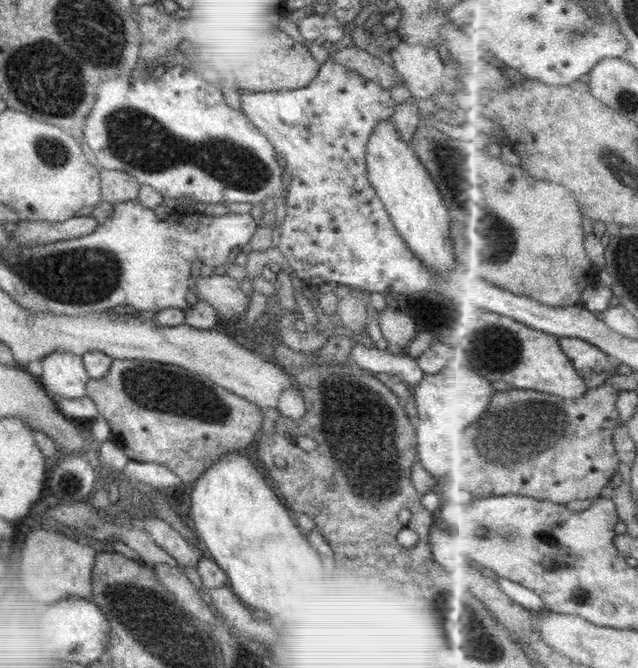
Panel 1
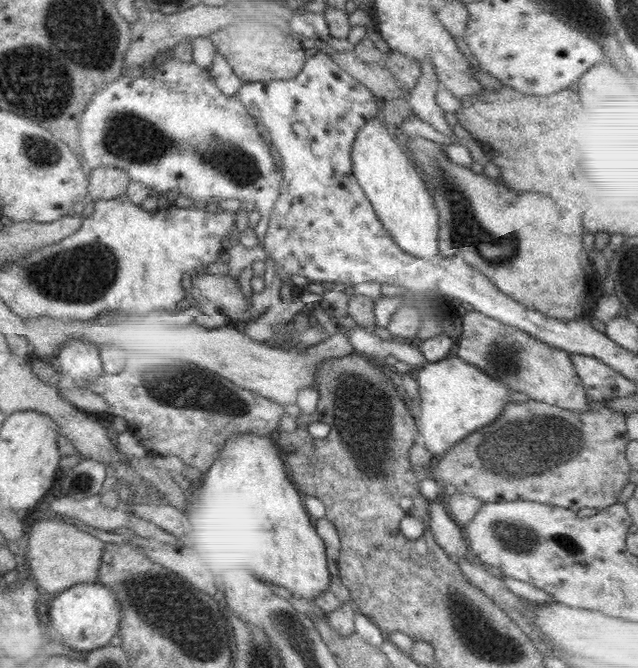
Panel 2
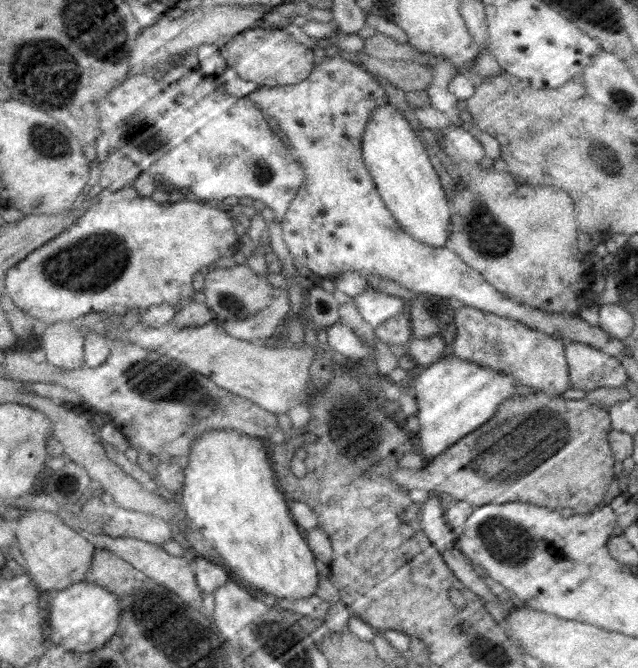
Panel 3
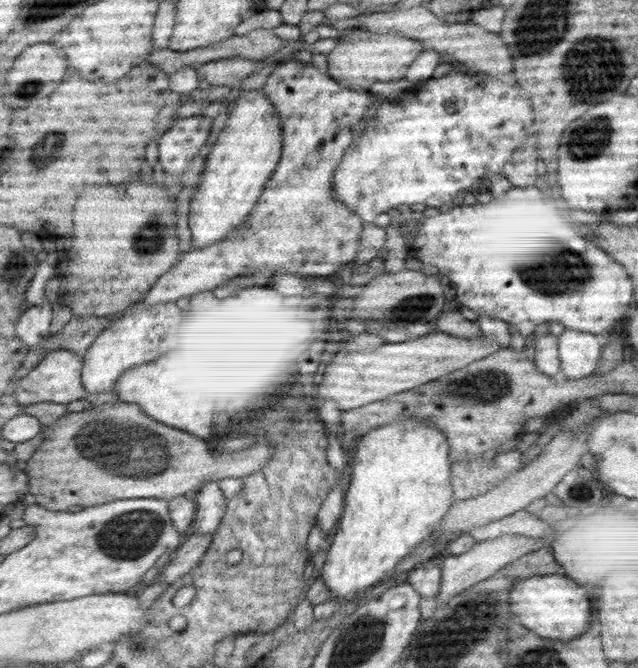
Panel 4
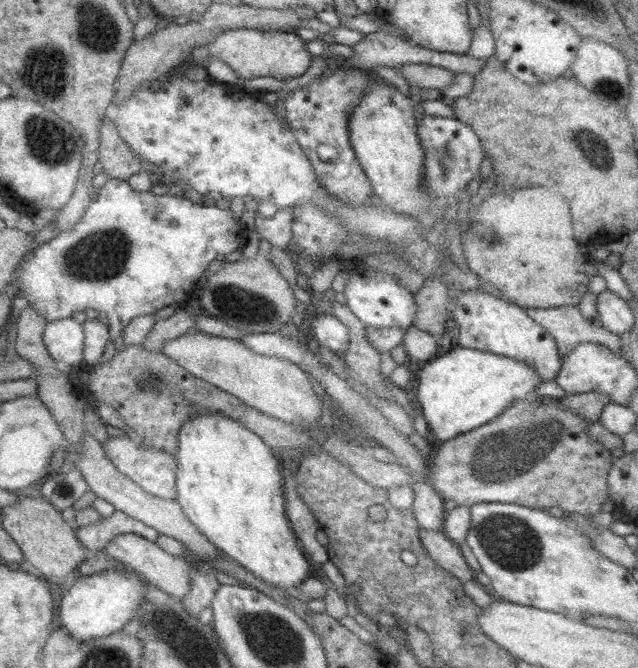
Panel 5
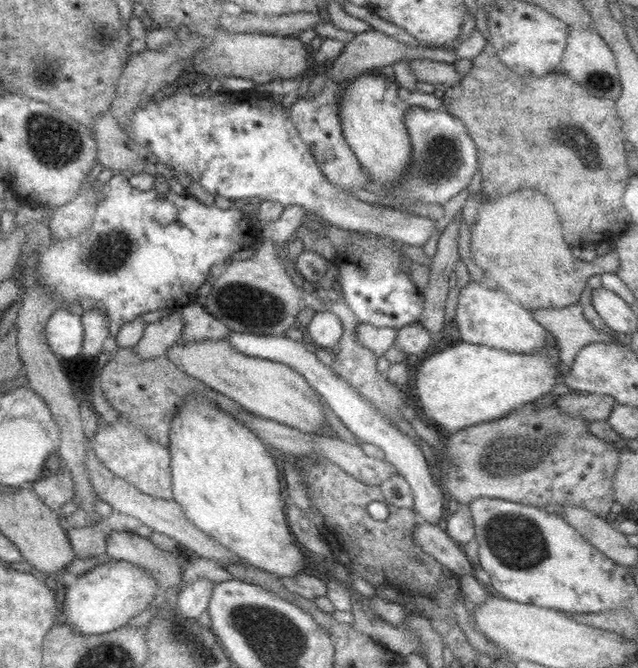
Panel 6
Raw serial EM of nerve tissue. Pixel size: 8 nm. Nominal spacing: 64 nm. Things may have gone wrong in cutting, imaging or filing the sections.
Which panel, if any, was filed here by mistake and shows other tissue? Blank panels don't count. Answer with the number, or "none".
none

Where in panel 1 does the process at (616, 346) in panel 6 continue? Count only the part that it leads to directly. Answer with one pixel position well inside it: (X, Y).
(587, 360)

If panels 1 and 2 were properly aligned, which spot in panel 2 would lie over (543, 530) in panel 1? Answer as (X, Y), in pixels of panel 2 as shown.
(557, 533)

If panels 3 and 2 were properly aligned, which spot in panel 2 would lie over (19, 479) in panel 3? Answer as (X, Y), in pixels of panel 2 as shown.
(32, 482)

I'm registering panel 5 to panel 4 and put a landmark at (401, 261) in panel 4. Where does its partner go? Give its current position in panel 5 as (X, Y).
(249, 254)

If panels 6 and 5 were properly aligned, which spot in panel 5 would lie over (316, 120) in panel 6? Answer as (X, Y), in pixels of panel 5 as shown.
(314, 118)

